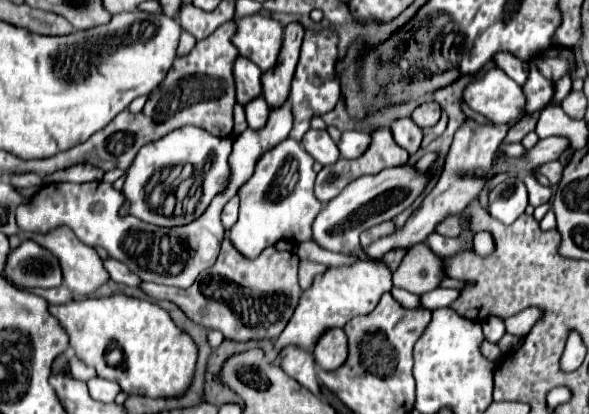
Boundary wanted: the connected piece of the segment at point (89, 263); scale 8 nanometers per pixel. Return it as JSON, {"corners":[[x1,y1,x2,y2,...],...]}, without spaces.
{"corners":[[52,230,52,234,46,236,26,234,26,238,42,242,44,248,52,250,60,258,64,282,76,296,90,296,110,280,98,252,84,246,70,230]]}

